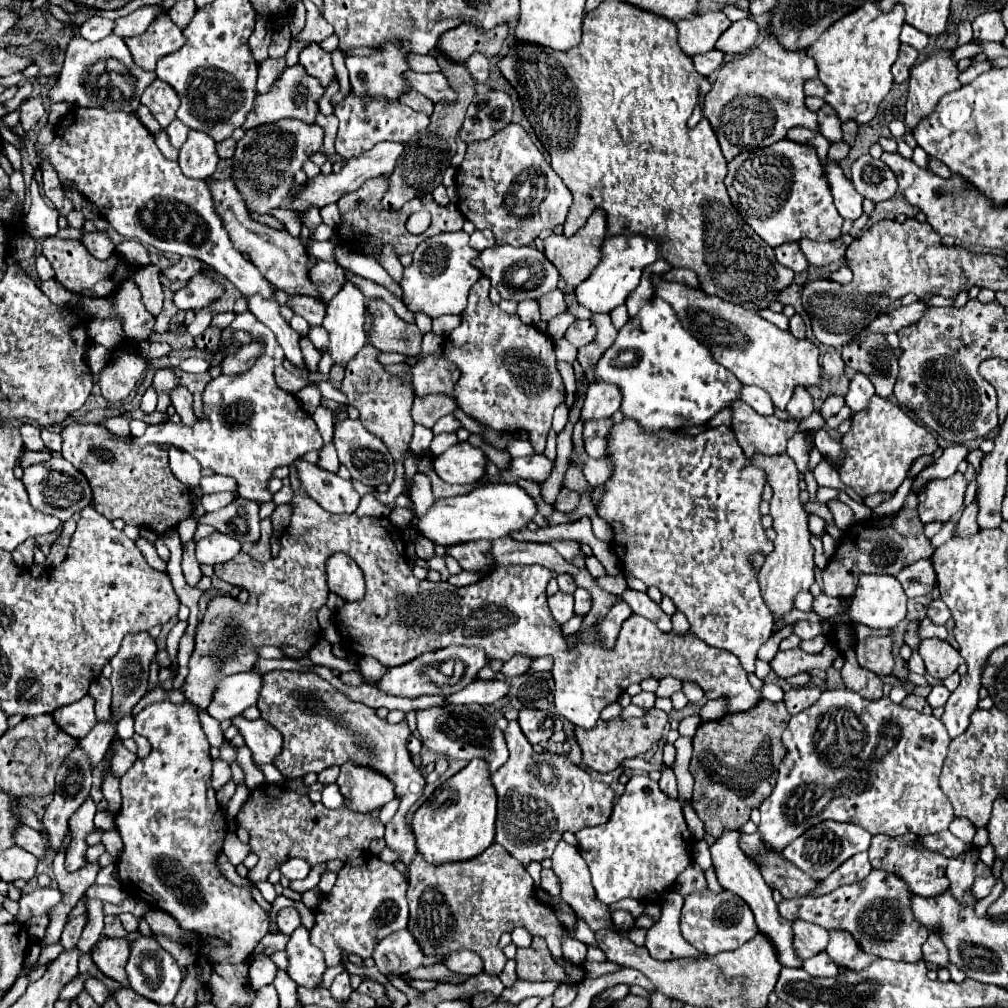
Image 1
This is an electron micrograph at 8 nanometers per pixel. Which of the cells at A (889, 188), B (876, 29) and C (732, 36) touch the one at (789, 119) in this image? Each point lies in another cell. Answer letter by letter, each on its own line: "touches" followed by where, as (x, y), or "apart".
A: apart
B: touches (813, 60)
C: touches (750, 48)

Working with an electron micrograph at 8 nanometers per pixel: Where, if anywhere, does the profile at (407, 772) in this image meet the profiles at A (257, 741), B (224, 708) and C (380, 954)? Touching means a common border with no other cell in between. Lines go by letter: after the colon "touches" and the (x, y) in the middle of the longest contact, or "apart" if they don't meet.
A: touches (279, 732)
B: touches (260, 690)
C: apart

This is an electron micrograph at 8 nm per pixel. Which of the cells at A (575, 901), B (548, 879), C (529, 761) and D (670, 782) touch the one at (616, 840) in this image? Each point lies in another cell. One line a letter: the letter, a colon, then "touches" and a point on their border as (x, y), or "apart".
A: touches (590, 876)
B: apart
C: touches (597, 825)
D: touches (664, 791)

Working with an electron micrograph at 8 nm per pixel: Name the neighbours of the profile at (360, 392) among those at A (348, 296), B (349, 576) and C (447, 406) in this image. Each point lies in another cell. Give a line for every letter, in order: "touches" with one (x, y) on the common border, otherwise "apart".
A: touches (354, 356)
B: apart
C: touches (410, 411)

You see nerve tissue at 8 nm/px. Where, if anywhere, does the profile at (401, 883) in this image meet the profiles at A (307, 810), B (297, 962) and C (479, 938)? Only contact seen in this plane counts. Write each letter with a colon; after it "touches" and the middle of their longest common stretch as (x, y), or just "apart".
A: touches (356, 857)
B: touches (318, 949)
C: touches (407, 901)

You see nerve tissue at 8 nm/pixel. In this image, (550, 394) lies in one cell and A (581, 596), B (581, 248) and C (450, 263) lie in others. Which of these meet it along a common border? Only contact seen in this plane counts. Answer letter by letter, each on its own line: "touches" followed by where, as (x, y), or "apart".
A: apart
B: apart
C: touches (468, 294)

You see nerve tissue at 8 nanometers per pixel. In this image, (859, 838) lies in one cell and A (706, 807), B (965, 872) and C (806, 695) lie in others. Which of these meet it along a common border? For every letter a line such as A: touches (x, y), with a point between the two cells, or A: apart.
A: apart
B: apart
C: apart

